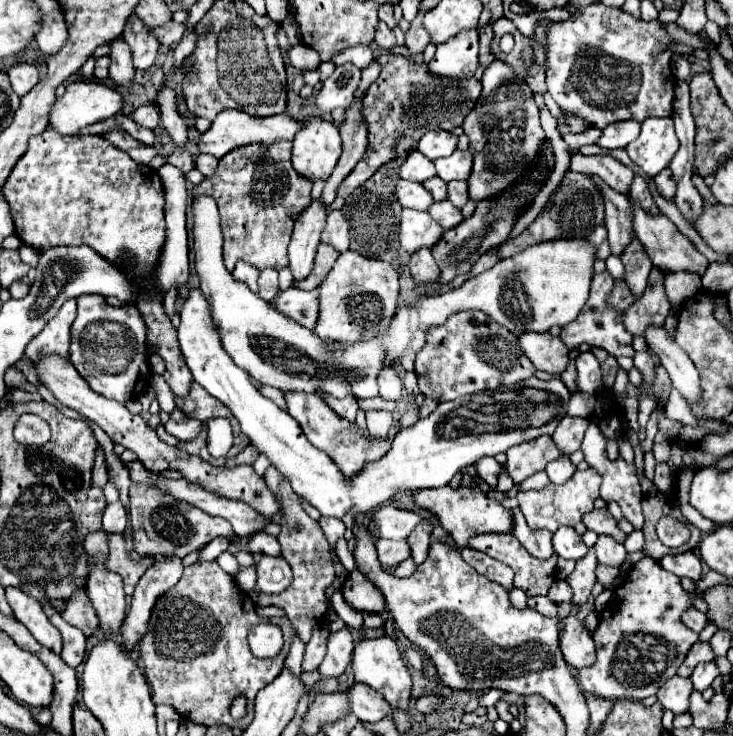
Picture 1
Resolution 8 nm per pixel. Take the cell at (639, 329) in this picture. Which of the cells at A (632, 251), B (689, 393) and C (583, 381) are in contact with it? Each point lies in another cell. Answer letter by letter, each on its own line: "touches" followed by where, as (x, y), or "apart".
A: touches (646, 284)
B: touches (651, 328)
C: apart

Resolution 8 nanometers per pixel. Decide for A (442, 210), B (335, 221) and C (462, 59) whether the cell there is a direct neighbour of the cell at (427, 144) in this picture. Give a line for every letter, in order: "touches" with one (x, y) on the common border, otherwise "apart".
A: apart
B: apart
C: apart

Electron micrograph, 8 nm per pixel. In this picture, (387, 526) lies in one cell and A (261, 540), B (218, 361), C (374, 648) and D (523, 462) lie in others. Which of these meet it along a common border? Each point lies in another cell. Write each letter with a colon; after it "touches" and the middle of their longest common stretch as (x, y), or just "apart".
A: apart
B: touches (379, 506)
C: apart
D: apart

